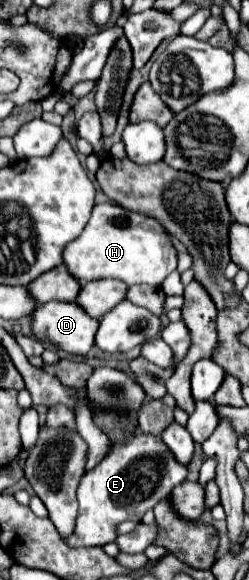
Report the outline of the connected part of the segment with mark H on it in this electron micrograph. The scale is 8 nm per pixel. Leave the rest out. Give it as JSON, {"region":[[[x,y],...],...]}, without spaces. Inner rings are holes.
{"region":[[[102,203],[94,207],[92,217],[84,231],[80,233],[80,237],[66,245],[64,263],[68,271],[82,283],[110,277],[120,279],[128,285],[134,283],[162,285],[162,281],[176,269],[178,253],[170,241],[170,235],[156,219],[128,211],[120,205]]]}

